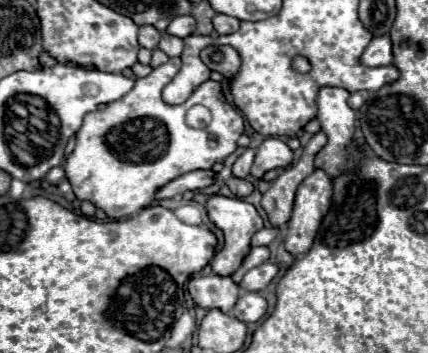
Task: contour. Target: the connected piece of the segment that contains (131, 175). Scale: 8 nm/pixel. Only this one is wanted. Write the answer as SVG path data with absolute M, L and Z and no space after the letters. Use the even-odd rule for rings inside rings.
M169 58L167 64L153 68L149 76L137 78L131 92L127 92L123 98L109 102L105 108L101 106L83 118L83 124L75 134L75 148L63 166L67 172L67 180L71 182L73 192L79 200L89 200L91 204L101 208L109 218L127 218L139 212L141 208L151 206L155 202L155 190L159 190L159 186L191 170L209 170L215 162L223 162L229 154L237 150L237 138L243 134L243 118L231 104L223 102L219 82L203 82L191 94L191 98L179 106L169 106L161 100L163 86L169 84L169 80L177 72L179 58ZM195 104L203 104L211 110L211 122L201 130L189 128L185 124L185 112Z

